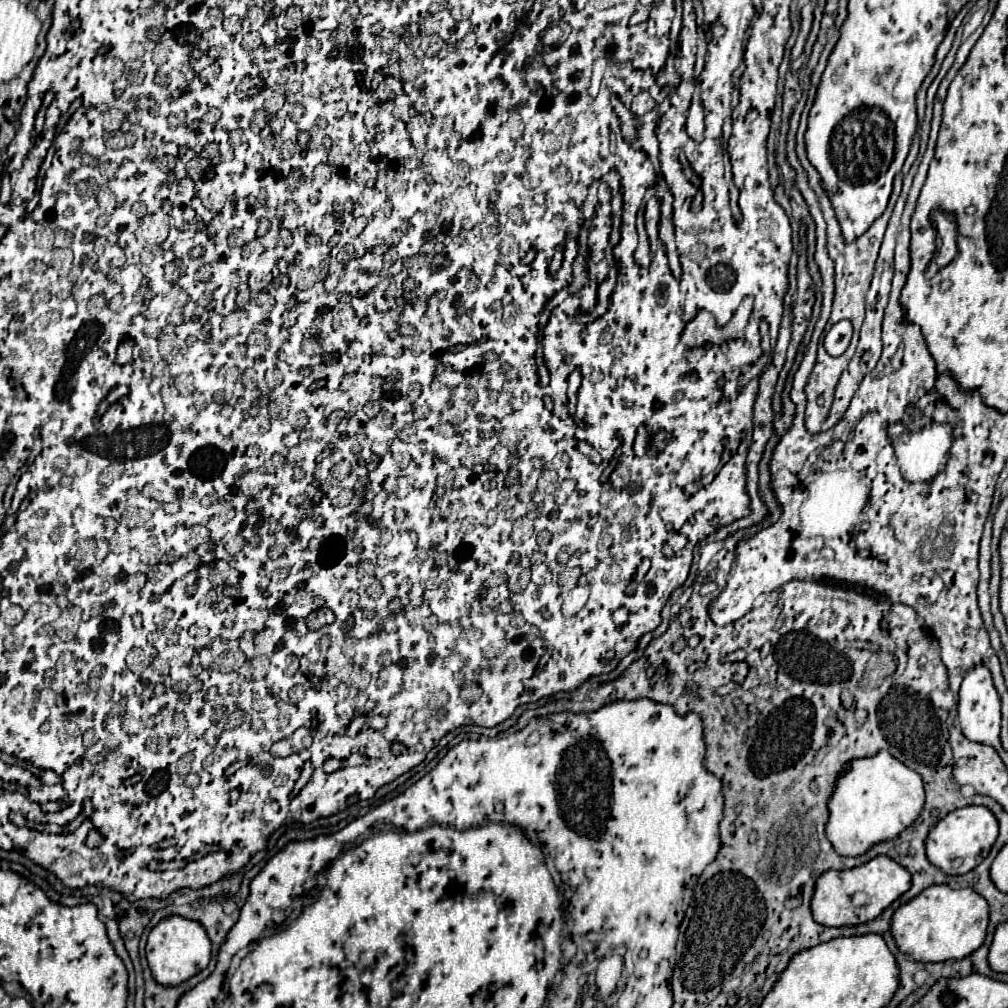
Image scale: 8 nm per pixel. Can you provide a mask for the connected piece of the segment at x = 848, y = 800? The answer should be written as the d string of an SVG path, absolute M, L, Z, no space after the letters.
M878 751L870 757L850 759L850 769L836 779L834 793L828 799L826 835L840 855L864 855L872 843L894 839L924 805L924 787L916 771L894 759L888 751Z

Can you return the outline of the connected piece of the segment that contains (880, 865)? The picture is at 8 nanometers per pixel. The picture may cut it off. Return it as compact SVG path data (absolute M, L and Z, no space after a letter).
M876 855L874 859L844 871L824 871L812 893L812 915L816 923L828 927L842 927L842 925L860 925L874 917L878 917L896 897L906 893L910 887L910 875L900 867L894 859L886 855Z

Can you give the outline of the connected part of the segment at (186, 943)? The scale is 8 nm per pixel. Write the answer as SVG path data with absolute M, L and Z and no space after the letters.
M170 915L150 931L146 943L146 957L152 975L156 975L160 983L182 983L184 979L190 979L208 965L210 939L198 921L186 919L182 915Z

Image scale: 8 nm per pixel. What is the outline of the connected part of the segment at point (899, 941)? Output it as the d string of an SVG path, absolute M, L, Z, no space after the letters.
M930 885L920 895L900 905L892 915L892 937L898 949L922 963L964 959L976 951L986 933L988 903L974 889L952 889L950 885Z

